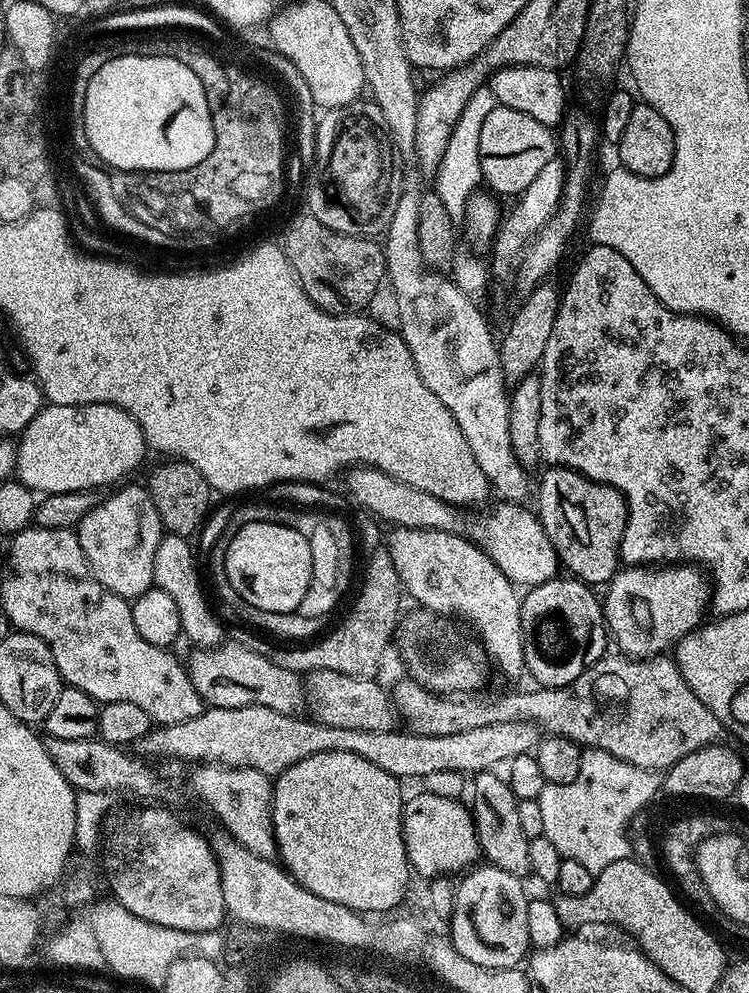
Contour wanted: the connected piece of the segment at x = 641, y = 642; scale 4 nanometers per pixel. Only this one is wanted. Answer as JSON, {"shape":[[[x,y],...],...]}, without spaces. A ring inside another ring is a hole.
{"shape":[[[688,562],[667,566],[624,566],[608,581],[602,596],[604,622],[623,655],[647,658],[667,653],[688,632],[699,628],[710,604],[710,580]],[[632,600],[633,616],[628,613]]]}

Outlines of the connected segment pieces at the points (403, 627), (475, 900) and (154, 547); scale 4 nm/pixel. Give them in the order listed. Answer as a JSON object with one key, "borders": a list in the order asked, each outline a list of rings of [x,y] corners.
{"borders":[[[[415,610],[403,617],[398,628],[398,644],[404,655],[407,675],[417,680],[423,688],[437,694],[472,694],[488,680],[490,662],[479,643],[471,644],[456,633],[457,625],[437,618],[427,610]]],[[[487,862],[459,877],[455,885],[450,939],[466,962],[474,962],[483,968],[515,968],[521,963],[520,959],[523,961],[529,955],[530,930],[526,926],[526,910],[530,896],[524,893],[524,883],[521,877]]],[[[127,484],[120,486],[125,488],[117,487],[113,496],[105,495],[100,503],[94,506],[94,510],[90,510],[90,514],[86,514],[86,518],[80,520],[74,531],[94,578],[98,578],[98,582],[102,582],[106,590],[131,602],[146,589],[153,587],[154,553],[158,551],[158,542],[166,534],[166,529],[160,522],[159,512],[155,509],[147,487],[140,485],[139,488],[136,484]]]]}

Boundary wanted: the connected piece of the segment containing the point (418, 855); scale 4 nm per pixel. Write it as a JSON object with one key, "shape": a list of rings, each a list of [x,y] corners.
{"shape":[[[423,790],[417,792],[417,796],[409,795],[405,799],[402,818],[404,845],[411,871],[415,875],[417,872],[425,878],[433,878],[471,869],[482,856],[471,811],[465,805],[463,808],[460,800],[438,798],[438,794]]]}

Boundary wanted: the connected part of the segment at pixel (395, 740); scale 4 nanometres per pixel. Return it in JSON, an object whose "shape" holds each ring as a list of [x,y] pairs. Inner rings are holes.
{"shape":[[[255,704],[234,708],[207,707],[203,714],[189,722],[155,727],[138,742],[138,748],[150,758],[168,756],[188,760],[190,764],[256,769],[271,777],[314,754],[346,752],[366,758],[391,776],[422,778],[426,774],[435,774],[437,770],[475,774],[507,765],[509,760],[518,758],[518,754],[532,752],[541,736],[541,729],[530,720],[500,722],[498,726],[478,726],[478,730],[462,730],[462,734],[441,736],[419,736],[396,728],[390,731],[345,730],[308,718],[304,720],[302,716],[283,715]]]}

